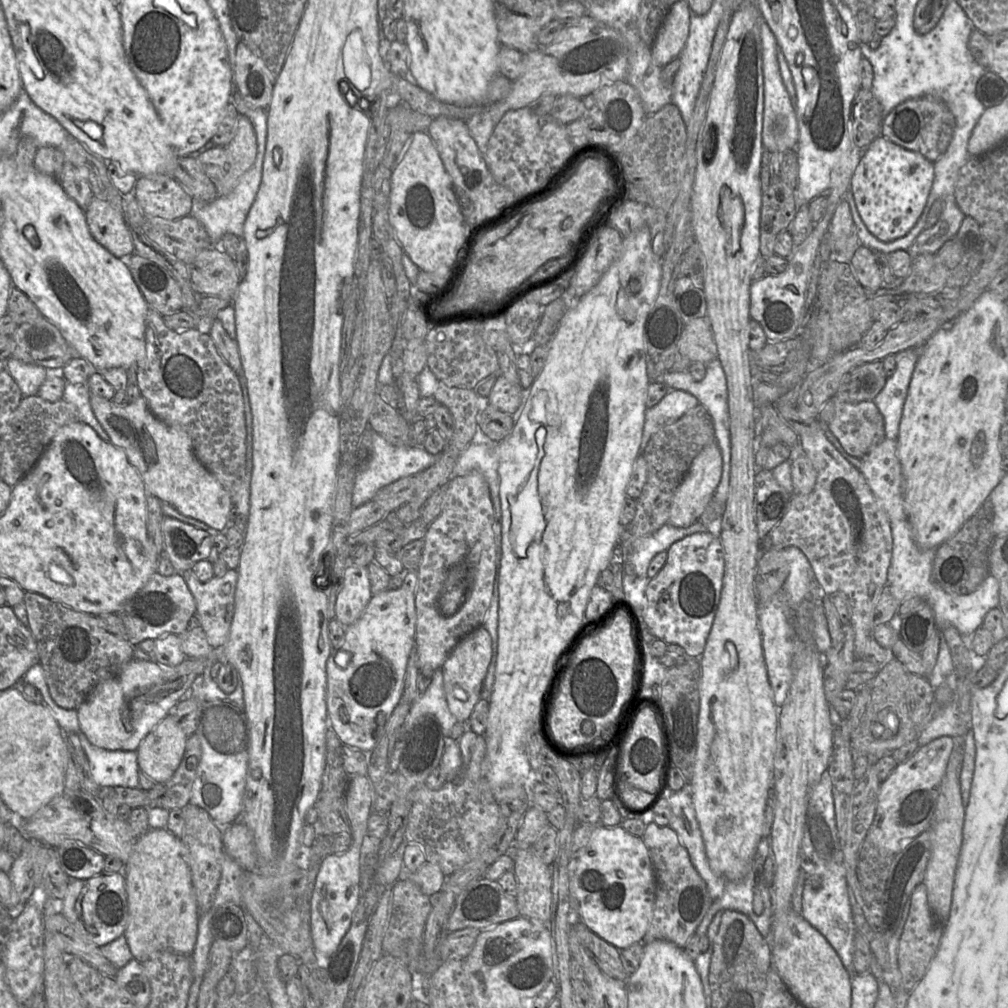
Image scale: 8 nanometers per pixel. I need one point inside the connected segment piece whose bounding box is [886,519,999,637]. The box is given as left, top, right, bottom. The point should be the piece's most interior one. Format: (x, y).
(909, 574)

